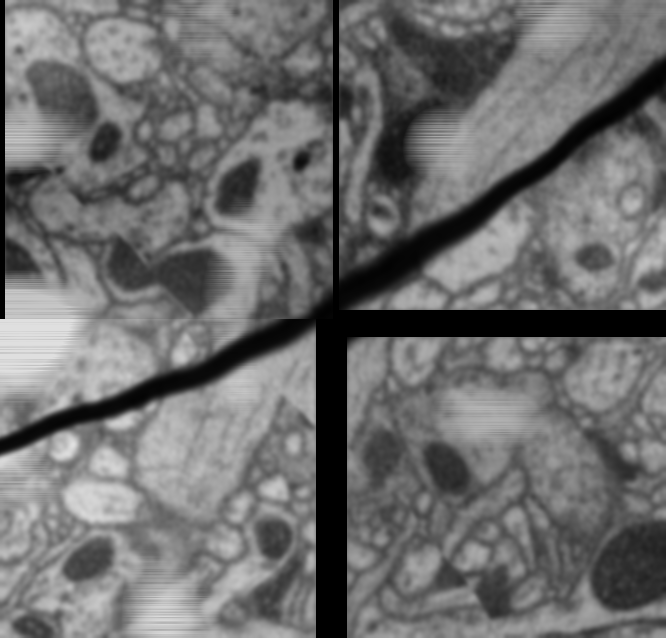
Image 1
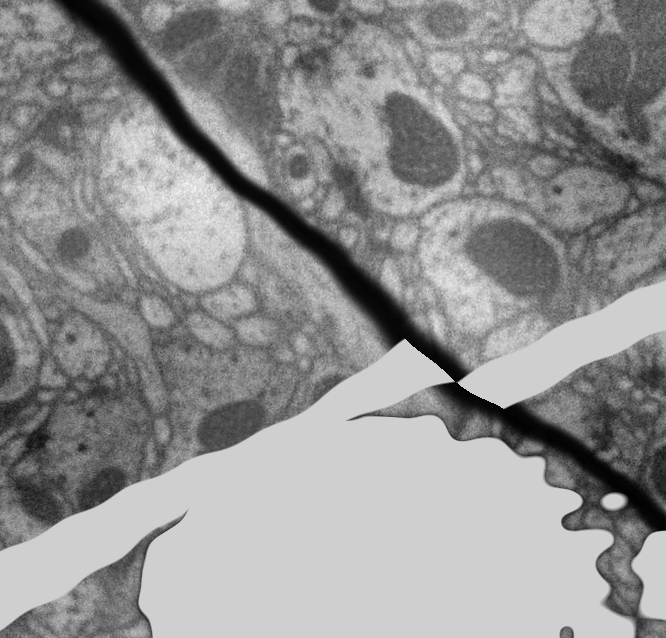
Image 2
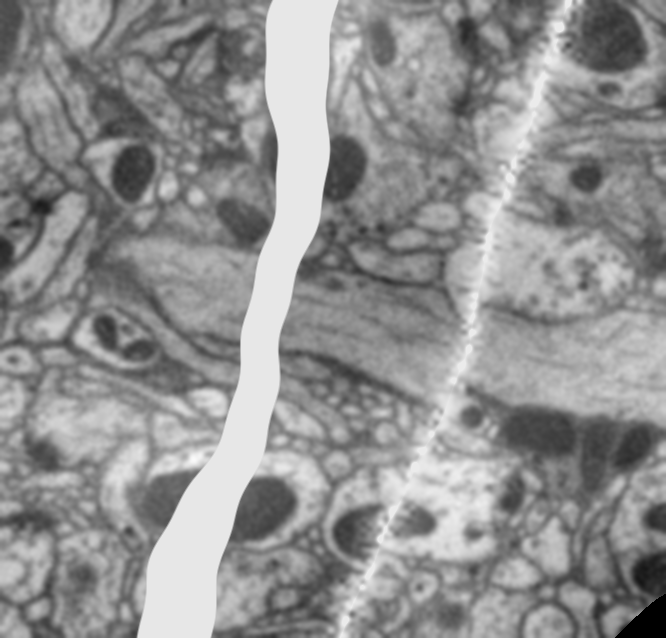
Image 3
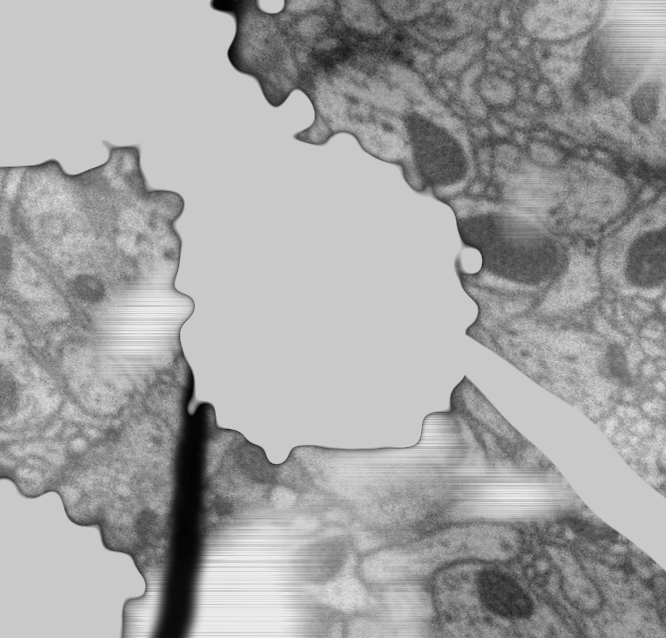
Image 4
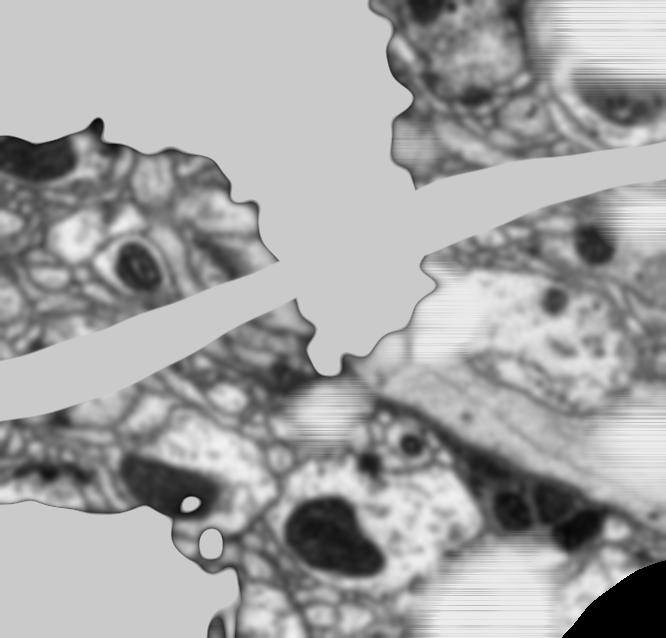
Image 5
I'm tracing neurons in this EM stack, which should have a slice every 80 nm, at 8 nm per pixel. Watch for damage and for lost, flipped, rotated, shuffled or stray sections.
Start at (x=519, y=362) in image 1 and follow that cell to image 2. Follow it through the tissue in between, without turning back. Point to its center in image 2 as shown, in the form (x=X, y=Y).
(x=203, y=328)

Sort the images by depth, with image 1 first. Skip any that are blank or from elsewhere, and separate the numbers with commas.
1, 4, 3, 2, 5

